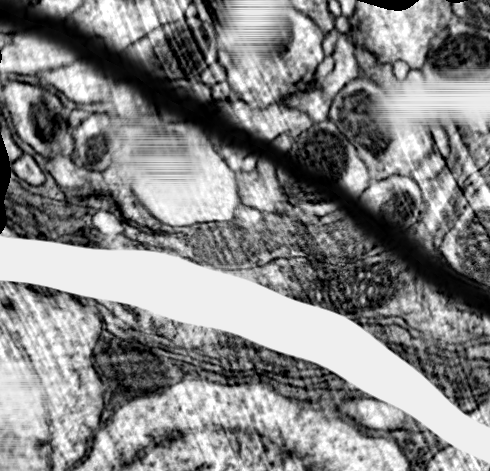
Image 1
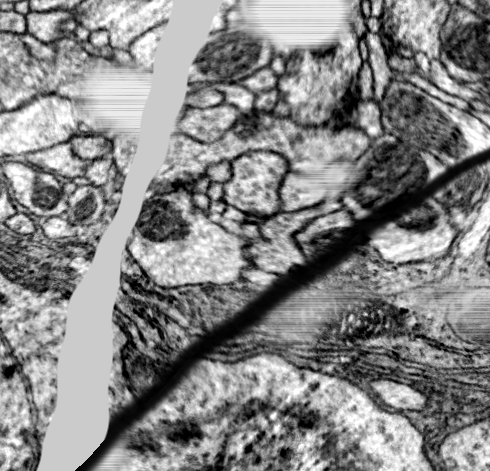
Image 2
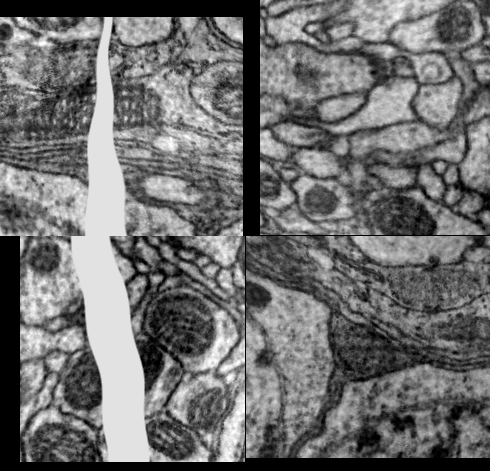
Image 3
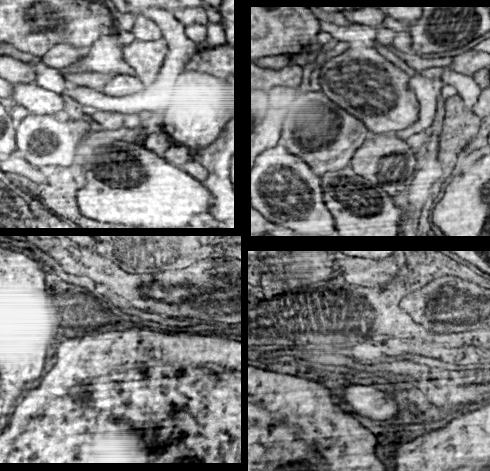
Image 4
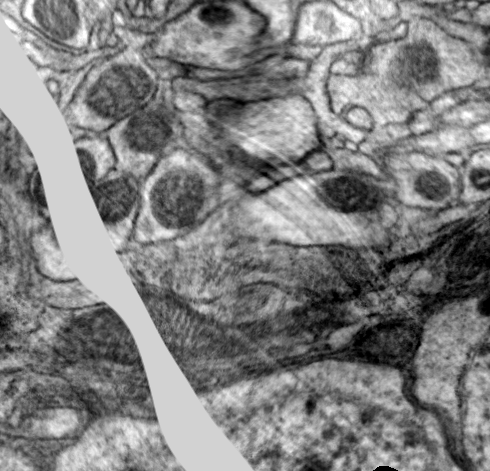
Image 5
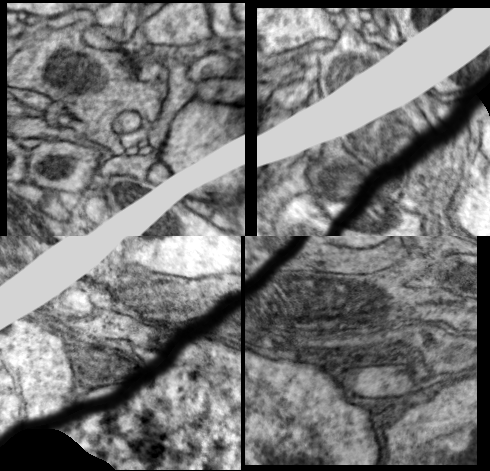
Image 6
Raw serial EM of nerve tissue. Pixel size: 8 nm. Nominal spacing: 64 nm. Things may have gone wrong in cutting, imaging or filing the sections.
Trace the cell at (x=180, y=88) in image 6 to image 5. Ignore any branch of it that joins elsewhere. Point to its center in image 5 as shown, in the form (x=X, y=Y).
(x=312, y=85)

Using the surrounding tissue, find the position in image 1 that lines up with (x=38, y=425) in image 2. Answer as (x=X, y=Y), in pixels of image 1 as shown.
(x=52, y=434)

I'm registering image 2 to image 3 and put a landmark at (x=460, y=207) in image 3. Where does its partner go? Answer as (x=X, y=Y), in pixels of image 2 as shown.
(x=223, y=219)

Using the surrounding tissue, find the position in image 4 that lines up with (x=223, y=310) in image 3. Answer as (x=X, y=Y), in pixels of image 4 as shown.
(x=403, y=75)

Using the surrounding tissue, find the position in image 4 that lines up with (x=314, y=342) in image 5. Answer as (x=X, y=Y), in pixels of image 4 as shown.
(x=149, y=313)

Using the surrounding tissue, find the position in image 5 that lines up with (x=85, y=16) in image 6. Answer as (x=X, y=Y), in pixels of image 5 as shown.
(x=403, y=7)

